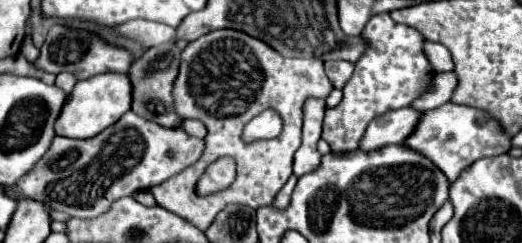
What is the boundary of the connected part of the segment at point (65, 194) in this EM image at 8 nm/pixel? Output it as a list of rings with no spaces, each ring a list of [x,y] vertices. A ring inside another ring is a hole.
[[[127,112],[117,124],[93,138],[73,140],[55,136],[37,166],[25,178],[19,178],[17,188],[25,198],[39,200],[47,208],[65,212],[71,218],[97,218],[115,200],[131,196],[135,190],[149,190],[179,174],[185,166],[199,160],[203,148],[203,140],[187,136],[181,128],[163,128]]]

